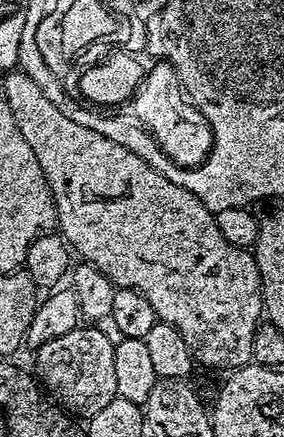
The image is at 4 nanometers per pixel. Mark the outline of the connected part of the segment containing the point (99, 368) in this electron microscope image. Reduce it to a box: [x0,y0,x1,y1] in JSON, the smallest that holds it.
[36,325,117,419]

